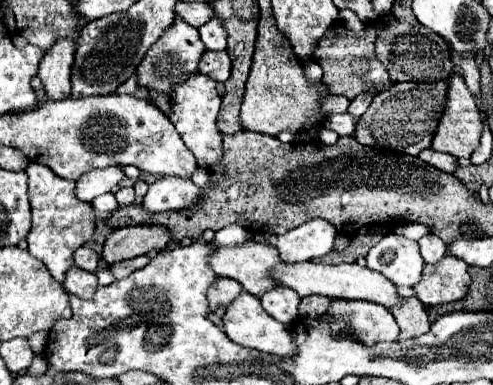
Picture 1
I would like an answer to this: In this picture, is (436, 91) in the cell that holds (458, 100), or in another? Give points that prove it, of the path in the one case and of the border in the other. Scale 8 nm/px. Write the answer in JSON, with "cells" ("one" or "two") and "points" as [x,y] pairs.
{"cells":"two","points":[[431,148],[435,132],[437,131],[437,126],[439,125],[440,119],[442,118],[444,109],[446,109],[449,85],[448,80]]}

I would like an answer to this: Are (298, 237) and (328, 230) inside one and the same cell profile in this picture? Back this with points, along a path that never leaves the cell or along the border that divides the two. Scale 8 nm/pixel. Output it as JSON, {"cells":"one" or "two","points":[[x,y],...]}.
{"cells":"one","points":[[314,241]]}

